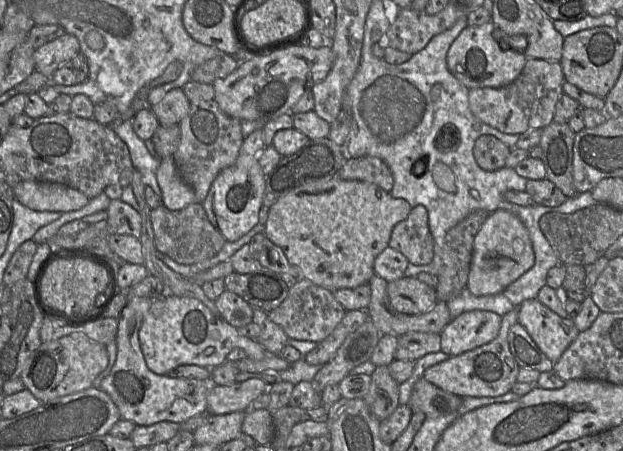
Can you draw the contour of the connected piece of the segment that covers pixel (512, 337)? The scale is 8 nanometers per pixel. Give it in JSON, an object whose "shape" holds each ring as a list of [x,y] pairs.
{"shape":[[[519,323],[508,332],[508,344],[519,368],[536,370],[540,373],[553,370],[552,362],[537,346],[525,328]]]}

